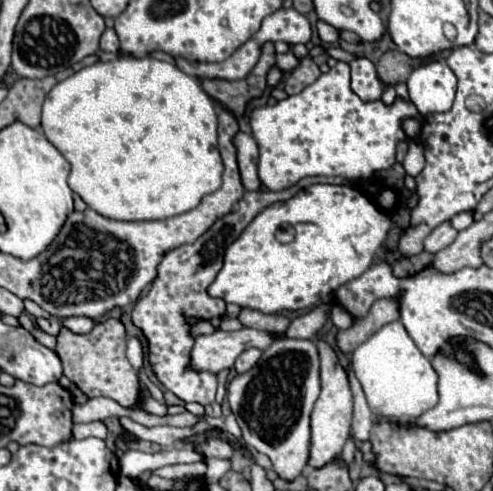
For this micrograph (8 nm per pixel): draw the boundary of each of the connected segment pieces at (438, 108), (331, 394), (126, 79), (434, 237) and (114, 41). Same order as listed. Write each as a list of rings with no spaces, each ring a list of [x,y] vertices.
[[[430,61],[416,67],[408,81],[410,101],[420,115],[444,113],[452,107],[456,95],[456,75],[444,61]]]
[[[318,341],[320,351],[320,381],[322,381],[322,393],[314,405],[312,411],[312,447],[310,447],[310,465],[322,467],[328,461],[336,459],[336,455],[342,451],[348,435],[350,435],[350,423],[352,423],[352,391],[348,385],[346,371],[338,363],[338,355],[334,347],[330,347],[326,341]]]
[[[122,57],[122,59],[114,59],[114,61],[106,61],[106,63],[94,63],[90,67],[84,67],[76,73],[72,73],[68,79],[56,83],[50,91],[50,95],[46,95],[46,103],[42,109],[42,131],[46,135],[46,139],[68,159],[68,163],[72,165],[70,177],[68,177],[68,185],[74,193],[78,193],[84,203],[88,207],[92,207],[94,211],[98,211],[100,215],[106,215],[108,219],[120,219],[120,221],[148,221],[148,219],[168,219],[180,213],[186,213],[190,209],[194,209],[200,199],[212,191],[216,191],[222,185],[222,173],[224,173],[224,165],[218,153],[218,135],[216,135],[216,125],[218,125],[218,117],[216,117],[216,109],[212,99],[202,91],[200,81],[192,75],[182,73],[176,65],[166,63],[166,61],[158,61],[152,57],[144,57],[144,59],[132,59],[132,57]]]
[[[446,221],[442,225],[438,225],[426,239],[424,239],[424,249],[430,251],[430,253],[438,253],[442,251],[444,247],[448,247],[454,239],[456,239],[458,231]]]
[[[106,29],[106,31],[104,31],[104,35],[102,35],[102,39],[100,39],[100,49],[102,49],[102,51],[112,51],[112,53],[116,53],[116,51],[120,49],[118,35],[116,35],[114,29]]]

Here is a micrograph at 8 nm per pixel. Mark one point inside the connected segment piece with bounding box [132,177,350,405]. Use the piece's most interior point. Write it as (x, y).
(179, 291)

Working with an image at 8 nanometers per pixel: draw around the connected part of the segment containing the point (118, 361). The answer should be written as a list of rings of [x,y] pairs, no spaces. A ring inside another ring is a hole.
[[[108,317],[102,323],[96,323],[90,333],[74,333],[66,327],[60,327],[56,335],[56,355],[64,365],[64,375],[88,397],[110,397],[124,407],[134,407],[140,391],[138,373],[126,359],[126,333],[120,319]]]

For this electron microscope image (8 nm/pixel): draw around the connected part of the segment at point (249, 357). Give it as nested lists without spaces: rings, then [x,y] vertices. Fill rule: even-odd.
[[[246,349],[246,351],[236,359],[234,369],[236,369],[238,373],[246,373],[248,369],[252,369],[252,367],[256,365],[256,361],[260,359],[260,355],[262,355],[260,349]]]

